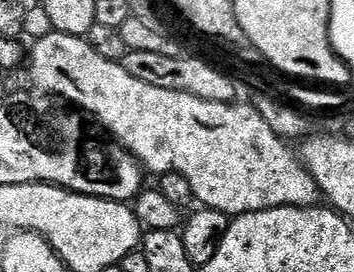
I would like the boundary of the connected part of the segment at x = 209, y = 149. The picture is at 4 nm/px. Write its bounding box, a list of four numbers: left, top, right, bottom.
[27,31,319,218]

